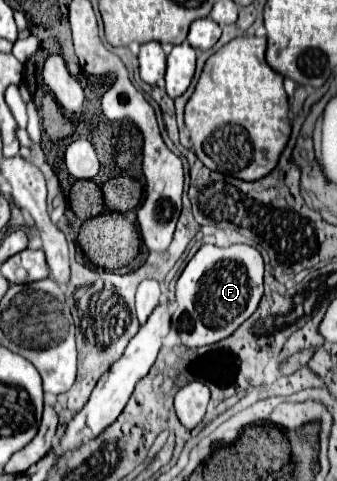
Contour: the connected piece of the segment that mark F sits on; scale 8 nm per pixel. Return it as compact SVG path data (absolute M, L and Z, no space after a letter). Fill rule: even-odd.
M202 245L176 281L172 327L178 329L182 345L194 349L232 335L256 311L264 291L262 277L264 259L258 249L250 245L230 245L226 249Z

